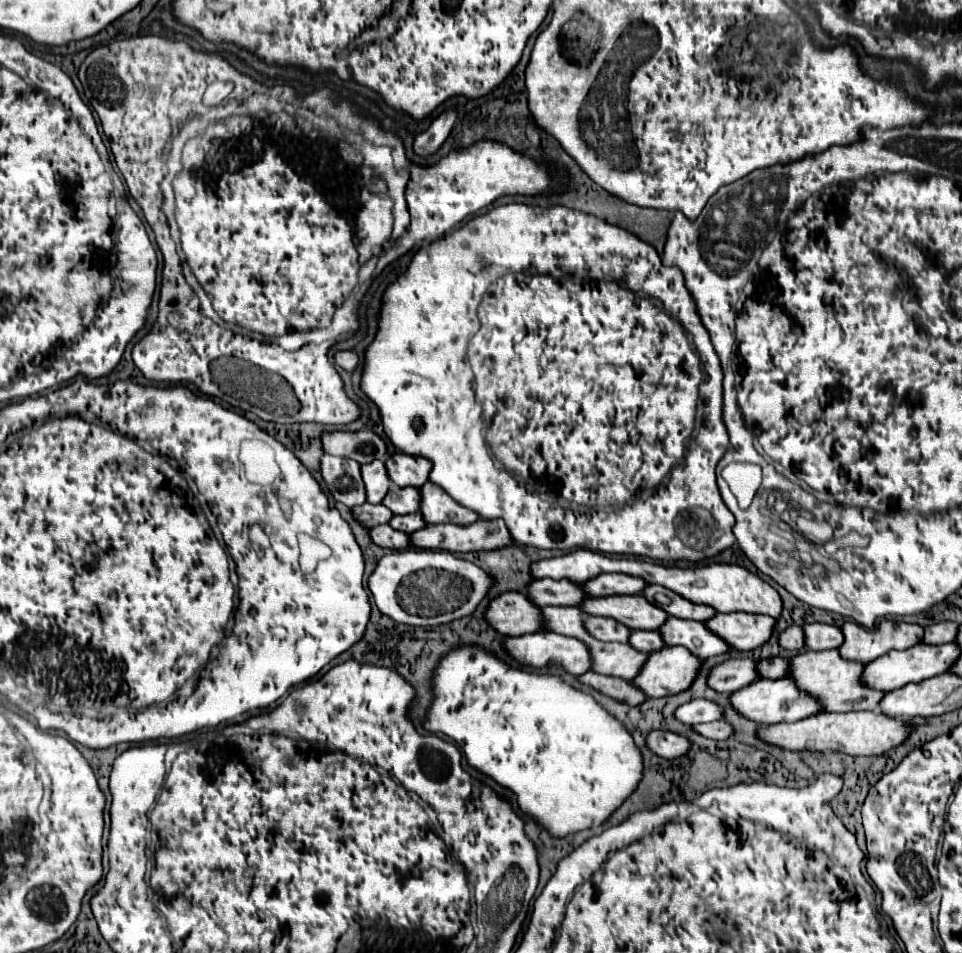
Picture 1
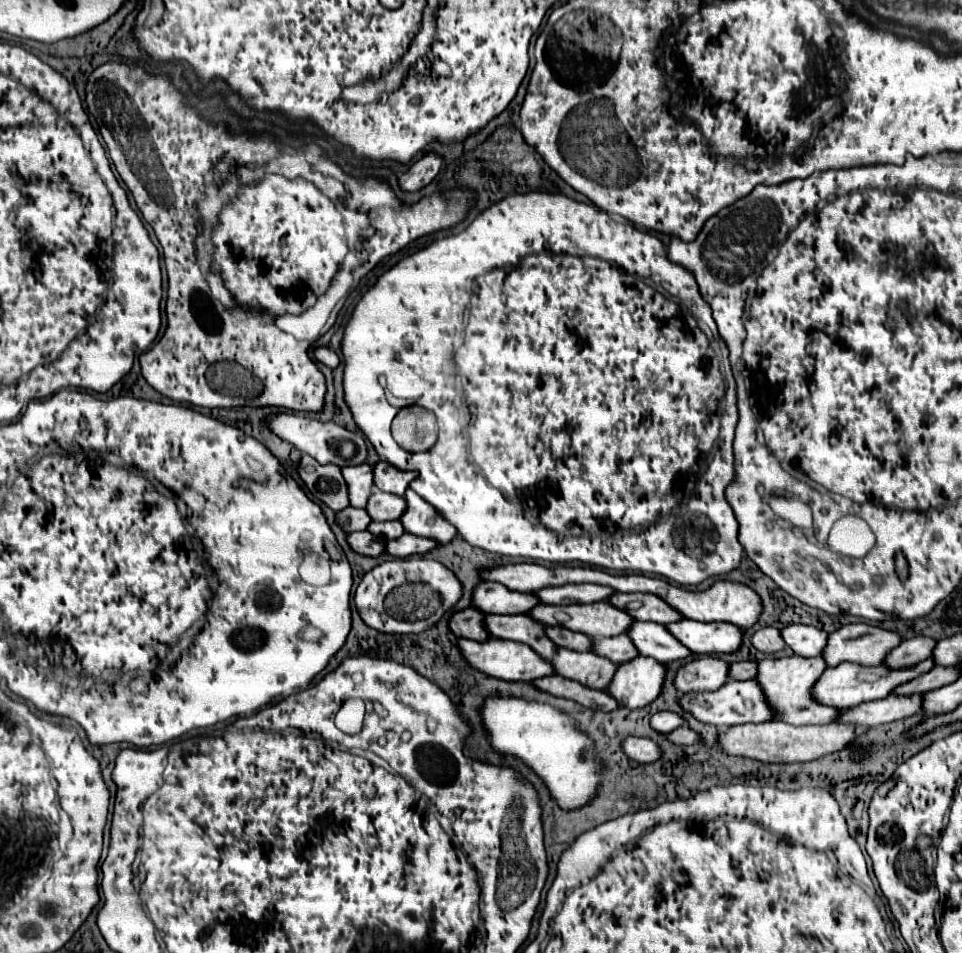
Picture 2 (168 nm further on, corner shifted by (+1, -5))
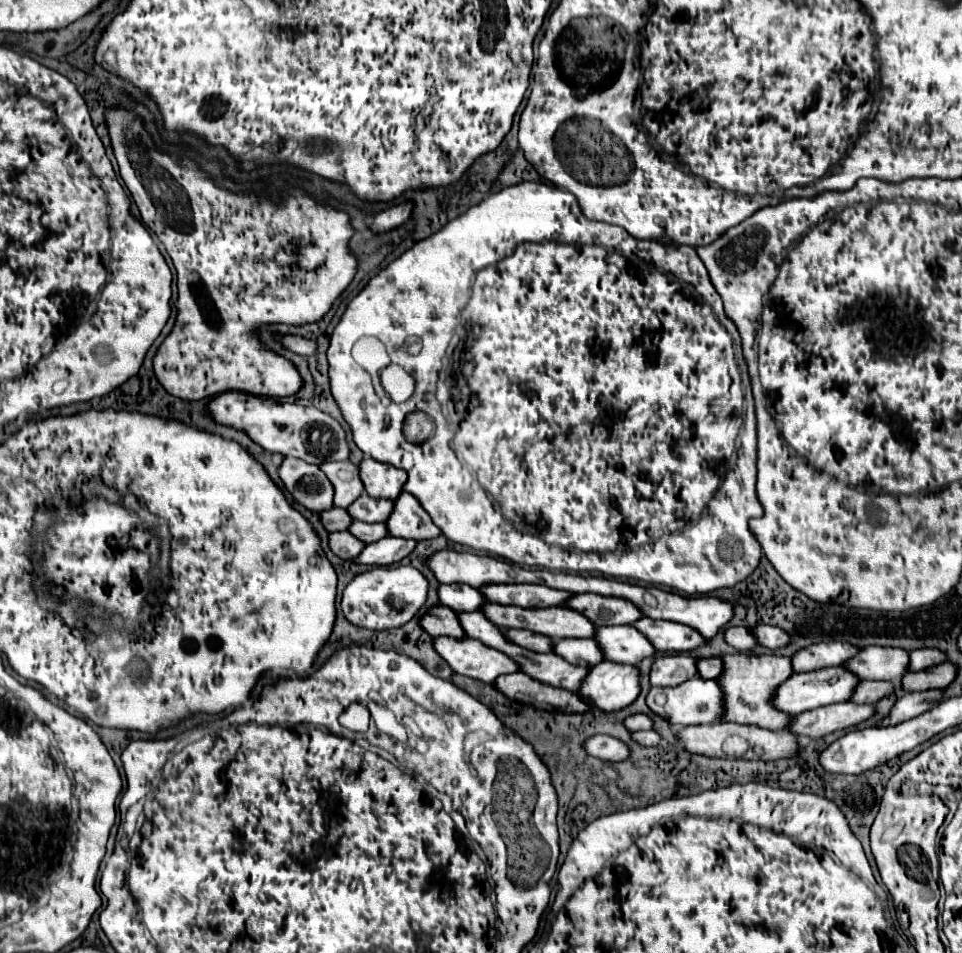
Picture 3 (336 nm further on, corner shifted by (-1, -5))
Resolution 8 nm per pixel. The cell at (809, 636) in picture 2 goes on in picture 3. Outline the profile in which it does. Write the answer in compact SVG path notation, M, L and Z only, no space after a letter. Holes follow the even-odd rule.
M759 625L757 629L753 629L753 633L757 635L759 645L769 647L769 649L781 649L781 647L789 647L791 643L791 635L775 625Z

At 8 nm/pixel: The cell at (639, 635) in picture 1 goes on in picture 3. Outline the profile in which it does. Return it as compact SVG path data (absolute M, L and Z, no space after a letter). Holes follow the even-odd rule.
M561 639L555 643L555 653L573 665L599 665L605 653L595 639Z

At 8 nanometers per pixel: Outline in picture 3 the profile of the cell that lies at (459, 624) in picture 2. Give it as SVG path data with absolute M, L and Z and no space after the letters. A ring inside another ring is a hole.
M433 607L423 619L421 627L429 631L433 637L453 637L453 639L465 639L465 631L457 619L457 613L449 607Z

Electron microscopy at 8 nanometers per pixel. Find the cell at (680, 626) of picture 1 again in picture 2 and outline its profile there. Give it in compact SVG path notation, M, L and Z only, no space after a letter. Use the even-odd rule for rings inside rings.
M639 623L631 625L627 637L635 645L641 657L653 657L659 663L669 663L677 659L685 659L691 655L687 647L683 647L663 625L659 623Z

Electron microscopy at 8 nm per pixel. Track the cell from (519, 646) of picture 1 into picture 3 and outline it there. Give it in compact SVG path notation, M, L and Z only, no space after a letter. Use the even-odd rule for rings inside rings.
M437 637L435 649L445 661L449 661L453 671L485 683L495 683L499 675L521 671L521 667L509 655L493 647L487 647L477 639Z

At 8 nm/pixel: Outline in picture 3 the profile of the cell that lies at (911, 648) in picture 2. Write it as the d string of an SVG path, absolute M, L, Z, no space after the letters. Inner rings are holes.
M863 647L857 657L845 663L861 679L899 681L909 673L909 651L901 647Z

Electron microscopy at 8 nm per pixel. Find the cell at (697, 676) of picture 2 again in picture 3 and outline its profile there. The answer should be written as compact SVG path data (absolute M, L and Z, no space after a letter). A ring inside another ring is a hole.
M687 653L659 657L653 663L653 669L651 669L651 685L677 687L677 685L685 683L687 679L697 677L699 675L697 661L699 659L695 659L695 657L687 655Z

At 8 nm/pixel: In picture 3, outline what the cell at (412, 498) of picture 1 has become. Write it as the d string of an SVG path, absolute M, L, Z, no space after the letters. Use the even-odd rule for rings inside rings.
M363 493L359 499L355 499L347 507L347 511L357 521L381 523L381 521L389 519L389 515L393 513L393 507L395 507L395 501L391 501L391 499L375 499L375 497L369 497L367 493Z

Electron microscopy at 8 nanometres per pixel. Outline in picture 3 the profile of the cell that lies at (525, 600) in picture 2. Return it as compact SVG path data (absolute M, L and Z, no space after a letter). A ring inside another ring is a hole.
M467 583L441 585L439 587L439 601L441 601L441 605L455 609L457 613L461 613L461 611L481 611L481 607L489 603L481 589L469 587Z

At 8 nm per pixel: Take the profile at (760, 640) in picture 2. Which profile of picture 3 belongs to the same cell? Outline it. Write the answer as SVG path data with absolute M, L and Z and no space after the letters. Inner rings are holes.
M729 627L725 631L725 641L729 645L733 645L737 651L751 651L759 645L759 643L755 643L757 639L755 639L753 631L747 627Z

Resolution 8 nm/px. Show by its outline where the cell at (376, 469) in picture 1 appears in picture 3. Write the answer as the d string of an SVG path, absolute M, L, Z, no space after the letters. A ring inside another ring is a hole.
M351 461L323 463L321 469L325 471L325 475L329 475L333 487L335 487L335 505L337 507L349 507L363 493L365 487L363 487L359 469Z

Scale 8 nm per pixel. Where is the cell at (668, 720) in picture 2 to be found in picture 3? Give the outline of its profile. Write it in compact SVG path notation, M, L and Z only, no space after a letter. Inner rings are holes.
M631 715L625 719L625 727L631 731L643 731L643 729L653 729L653 719L647 715Z

